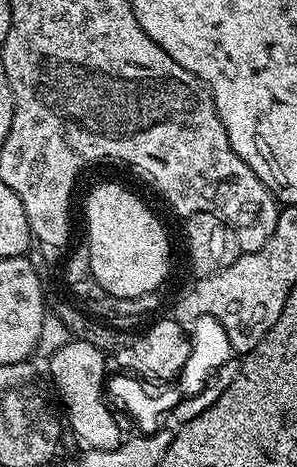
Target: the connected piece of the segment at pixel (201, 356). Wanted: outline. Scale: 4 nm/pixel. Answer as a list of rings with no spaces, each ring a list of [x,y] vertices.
[[[199,316],[192,319],[189,326],[189,337],[191,340],[191,348],[189,358],[185,362],[185,368],[177,379],[177,384],[181,386],[183,392],[179,392],[173,384],[165,384],[163,388],[159,388],[157,384],[148,382],[145,384],[131,376],[119,374],[113,375],[106,381],[106,395],[114,402],[119,402],[126,412],[137,422],[140,433],[152,434],[162,427],[161,422],[163,415],[167,415],[174,411],[178,402],[184,397],[195,397],[203,390],[205,384],[211,379],[212,375],[222,366],[232,359],[233,351],[229,344],[229,338],[225,333],[225,328],[221,326],[221,322],[213,316]]]

